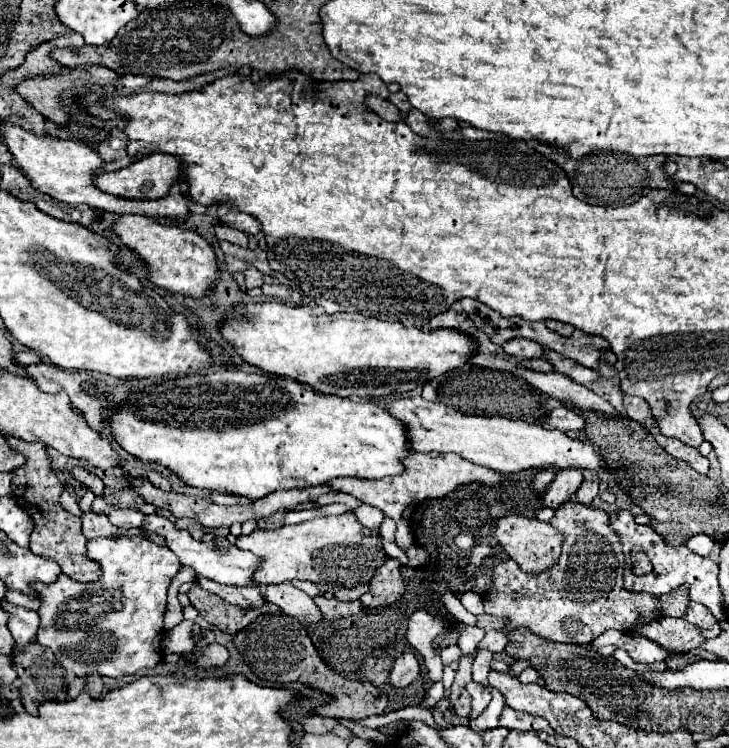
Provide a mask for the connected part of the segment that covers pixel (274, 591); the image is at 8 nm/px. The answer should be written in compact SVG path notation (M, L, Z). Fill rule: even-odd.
M290 582L284 584L272 584L264 588L264 600L270 604L280 606L286 614L302 620L302 622L320 622L322 614L312 602L308 594L294 588Z

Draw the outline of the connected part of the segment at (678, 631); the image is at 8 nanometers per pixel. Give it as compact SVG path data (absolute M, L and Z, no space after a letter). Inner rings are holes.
M658 618L644 626L640 626L630 637L644 636L658 646L666 648L672 654L686 654L694 648L700 648L704 638L700 638L700 630L682 618Z

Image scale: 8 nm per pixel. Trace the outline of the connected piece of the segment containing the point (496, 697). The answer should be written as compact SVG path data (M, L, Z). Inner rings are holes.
M488 686L488 688L490 688L490 694L492 694L492 702L488 704L486 712L484 712L478 720L472 720L472 722L470 722L470 728L476 730L476 732L484 732L484 730L496 728L496 726L498 726L498 718L500 718L500 712L502 712L502 708L504 708L504 704L506 704L500 690L496 690L496 688L492 688L492 686Z

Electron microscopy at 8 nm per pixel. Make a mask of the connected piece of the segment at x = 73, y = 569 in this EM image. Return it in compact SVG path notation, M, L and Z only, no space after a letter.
M6 438L6 442L12 442L20 454L28 454L28 466L20 466L20 470L14 470L14 498L24 508L32 520L34 520L34 532L30 536L30 550L36 556L44 556L54 560L64 574L70 578L76 578L78 582L94 582L100 578L100 566L92 564L92 560L86 558L86 536L82 534L82 520L70 512L66 512L60 506L60 494L64 486L56 478L56 474L50 470L50 458L46 454L46 446L40 442L16 442L16 438Z

